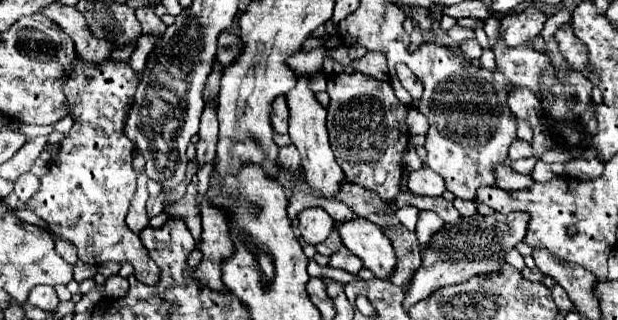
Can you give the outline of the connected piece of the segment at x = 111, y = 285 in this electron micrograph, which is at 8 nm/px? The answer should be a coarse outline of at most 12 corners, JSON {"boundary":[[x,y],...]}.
{"boundary":[[110,276],[104,282],[104,296],[122,298],[128,292],[128,280]]}

